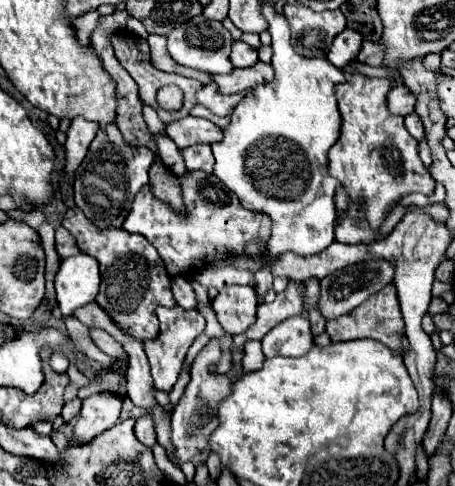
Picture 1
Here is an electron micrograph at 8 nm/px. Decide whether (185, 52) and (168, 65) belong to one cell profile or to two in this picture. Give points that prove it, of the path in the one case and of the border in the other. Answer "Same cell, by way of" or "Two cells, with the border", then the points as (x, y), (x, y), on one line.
Two cells, with the border (168, 50), (169, 55), (178, 64), (181, 64), (182, 66), (191, 69), (201, 70), (202, 72), (207, 72), (208, 74), (212, 75)

